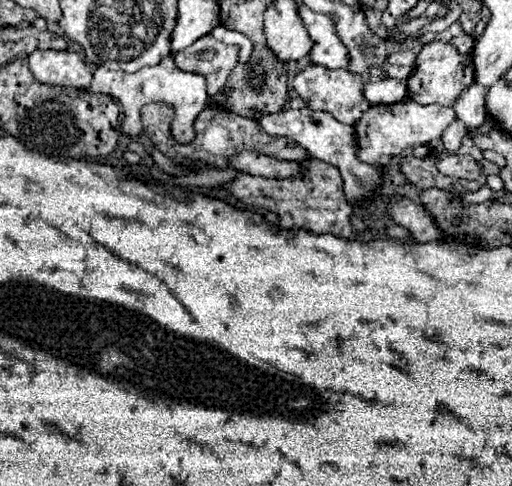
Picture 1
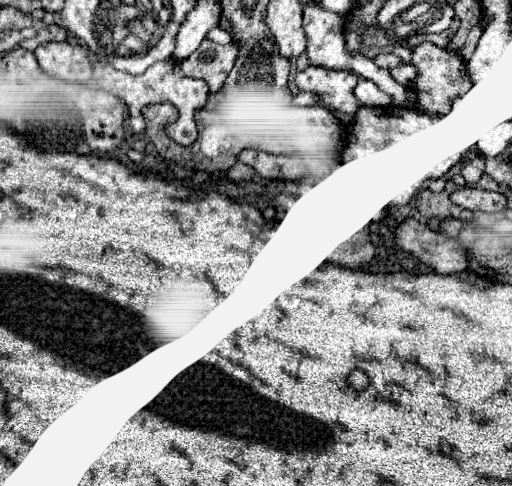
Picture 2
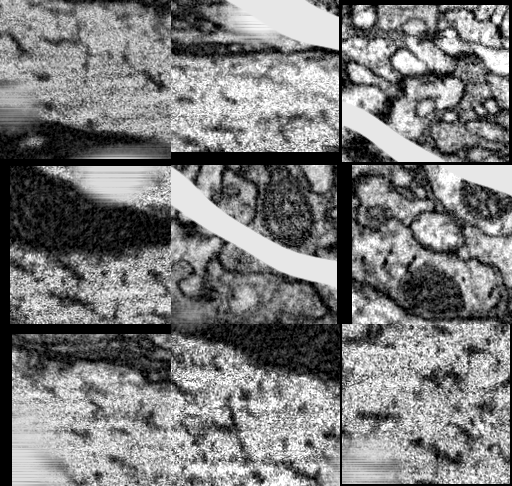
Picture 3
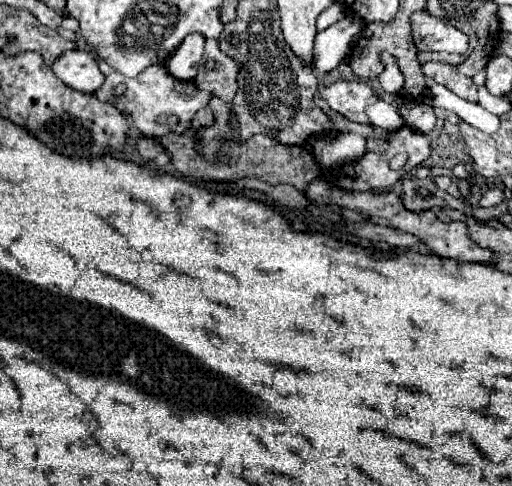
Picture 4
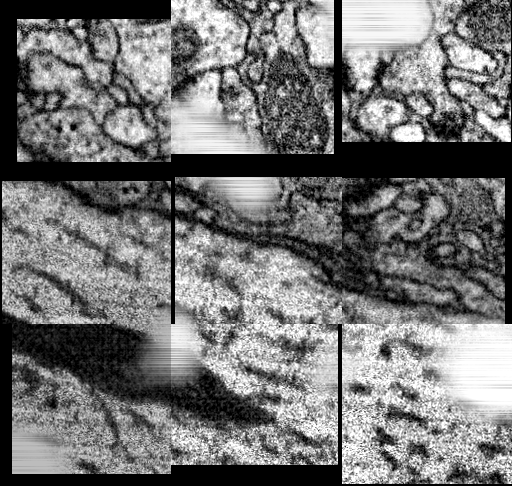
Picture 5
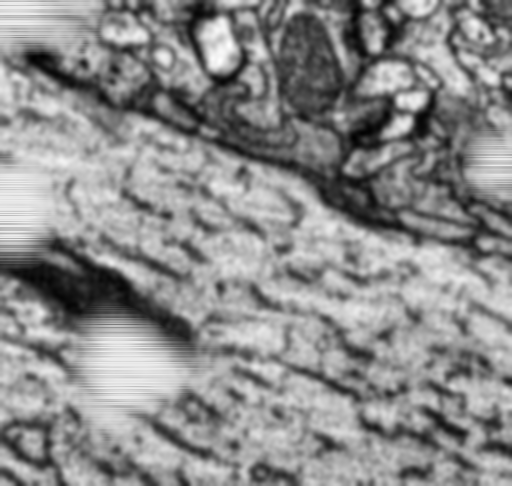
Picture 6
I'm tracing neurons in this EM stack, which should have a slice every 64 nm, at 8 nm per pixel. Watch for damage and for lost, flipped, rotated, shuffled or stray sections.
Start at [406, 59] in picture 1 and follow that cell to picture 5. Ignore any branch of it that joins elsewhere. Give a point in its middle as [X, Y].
[419, 103]

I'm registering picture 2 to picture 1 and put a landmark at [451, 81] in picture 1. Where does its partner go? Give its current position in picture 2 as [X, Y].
[451, 91]

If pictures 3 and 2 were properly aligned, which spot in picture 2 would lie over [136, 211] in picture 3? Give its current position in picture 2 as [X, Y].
[275, 405]

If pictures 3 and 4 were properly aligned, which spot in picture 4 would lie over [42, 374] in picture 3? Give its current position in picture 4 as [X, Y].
[184, 214]

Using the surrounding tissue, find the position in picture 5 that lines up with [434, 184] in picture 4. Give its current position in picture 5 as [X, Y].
[458, 242]

